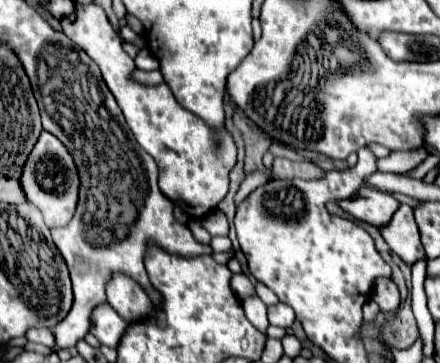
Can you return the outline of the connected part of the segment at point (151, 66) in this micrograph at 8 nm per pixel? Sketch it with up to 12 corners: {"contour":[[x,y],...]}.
{"contour":[[147,48],[134,59],[136,68],[159,69],[159,60]]}

